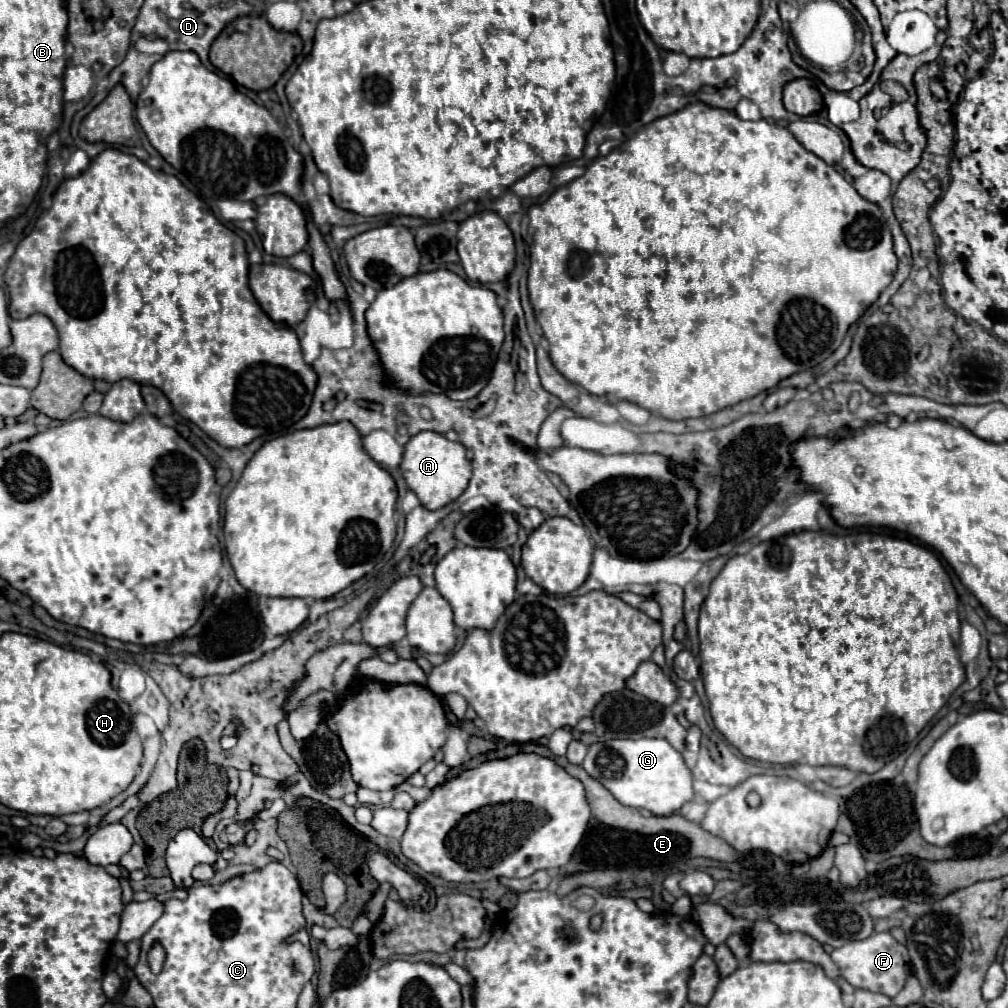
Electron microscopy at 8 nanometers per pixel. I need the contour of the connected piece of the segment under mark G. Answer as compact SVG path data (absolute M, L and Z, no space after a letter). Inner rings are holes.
M611 739L589 745L583 769L603 783L613 797L635 809L647 809L653 815L671 815L683 803L693 799L693 777L679 751L663 739Z

